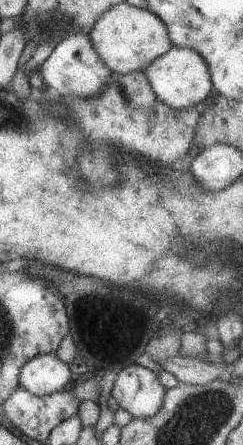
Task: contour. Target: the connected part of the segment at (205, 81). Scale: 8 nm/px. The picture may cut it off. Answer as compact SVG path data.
M171 47L158 56L143 71L146 74L154 95L168 107L181 110L200 104L214 91L205 61L195 51L183 47Z

